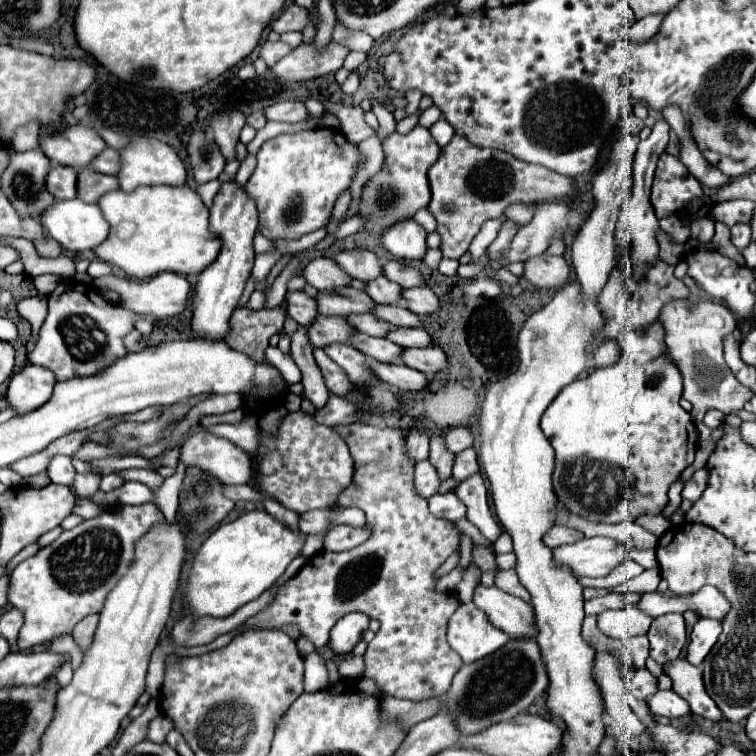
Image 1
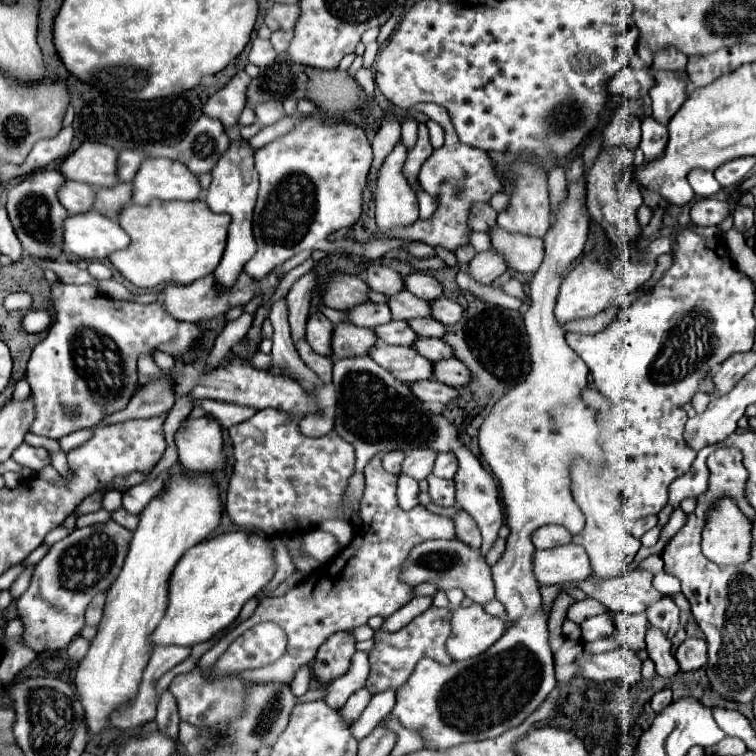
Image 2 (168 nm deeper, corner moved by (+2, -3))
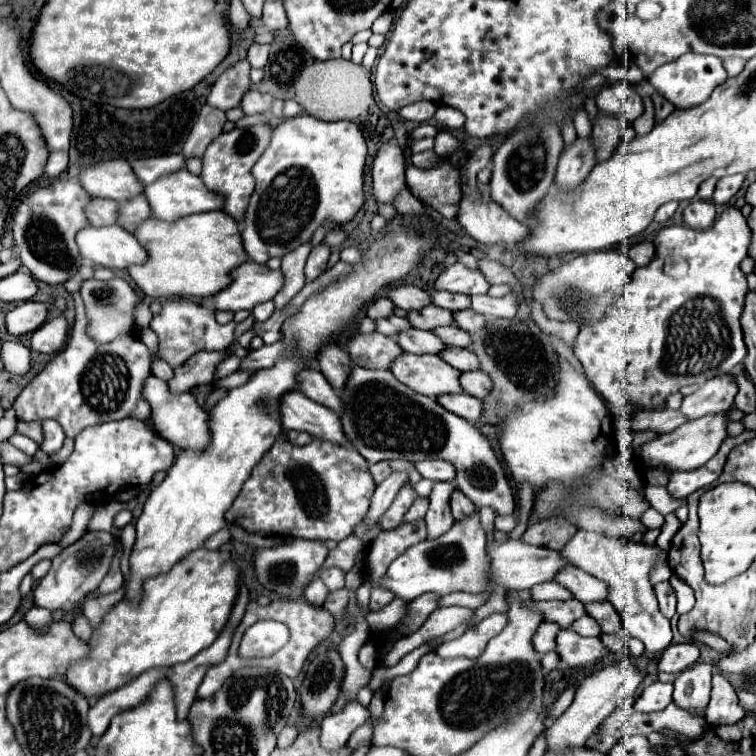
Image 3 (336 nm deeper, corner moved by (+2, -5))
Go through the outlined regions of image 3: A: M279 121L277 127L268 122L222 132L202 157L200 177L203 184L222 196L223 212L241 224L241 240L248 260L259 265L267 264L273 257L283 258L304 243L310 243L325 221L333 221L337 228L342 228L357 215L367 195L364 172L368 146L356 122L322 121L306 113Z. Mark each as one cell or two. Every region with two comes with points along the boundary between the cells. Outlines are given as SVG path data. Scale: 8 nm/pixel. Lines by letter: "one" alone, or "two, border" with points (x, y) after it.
A: two, border (273, 125), (267, 146), (251, 169), (255, 185), (241, 224)

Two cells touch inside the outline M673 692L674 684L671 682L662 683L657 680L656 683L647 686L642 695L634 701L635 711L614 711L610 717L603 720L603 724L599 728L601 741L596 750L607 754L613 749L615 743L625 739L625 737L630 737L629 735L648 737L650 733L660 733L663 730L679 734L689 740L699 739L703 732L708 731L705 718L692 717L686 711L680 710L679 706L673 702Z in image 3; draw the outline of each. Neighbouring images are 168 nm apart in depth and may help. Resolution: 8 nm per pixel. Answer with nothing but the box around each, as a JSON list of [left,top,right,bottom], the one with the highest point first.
[[634,682,674,713],[596,702,708,753]]

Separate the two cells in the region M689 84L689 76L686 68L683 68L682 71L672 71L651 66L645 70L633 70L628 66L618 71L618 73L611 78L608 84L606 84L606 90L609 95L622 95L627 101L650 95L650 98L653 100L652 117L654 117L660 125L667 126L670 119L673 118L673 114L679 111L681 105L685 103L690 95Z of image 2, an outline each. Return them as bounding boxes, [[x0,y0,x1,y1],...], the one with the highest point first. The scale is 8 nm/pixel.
[[606,66,654,100],[649,66,689,126]]

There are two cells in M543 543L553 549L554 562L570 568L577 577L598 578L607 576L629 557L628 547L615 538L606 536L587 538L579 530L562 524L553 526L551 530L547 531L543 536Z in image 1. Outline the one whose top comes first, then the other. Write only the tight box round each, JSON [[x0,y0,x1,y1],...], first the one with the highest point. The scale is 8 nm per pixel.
[[543,524,584,549],[553,536,629,577]]

